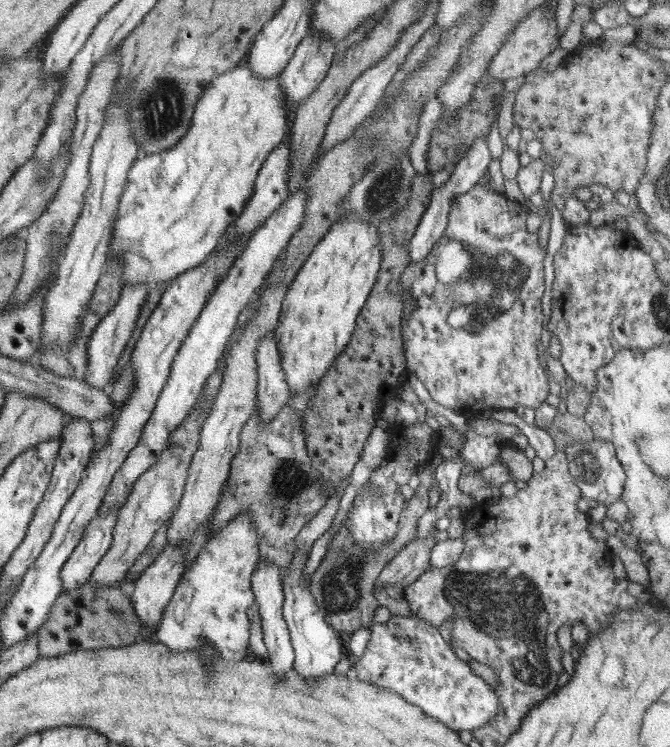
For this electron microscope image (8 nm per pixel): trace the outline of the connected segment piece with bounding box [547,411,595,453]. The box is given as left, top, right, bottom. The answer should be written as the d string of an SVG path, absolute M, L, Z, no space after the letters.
M568 411L558 413L547 430L554 440L555 453L565 451L566 446L574 441L588 442L595 438L584 417Z

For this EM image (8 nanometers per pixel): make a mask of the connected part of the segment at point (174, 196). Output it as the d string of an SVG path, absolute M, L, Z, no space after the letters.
M240 62L238 66L226 71L219 78L215 79L212 87L204 90L203 96L196 106L195 116L191 120L190 130L187 132L178 144L166 151L152 153L151 155L140 156L135 160L134 166L131 168L130 175L128 176L128 186L119 200L119 215L116 218L114 230L112 230L111 250L109 255L114 255L122 261L124 265L124 274L122 274L122 288L126 283L148 283L157 285L164 281L172 281L178 275L184 274L184 271L190 271L191 268L198 267L204 260L212 254L216 246L219 246L224 234L226 234L228 227L236 219L240 218L240 214L244 212L244 206L247 206L251 195L255 192L255 180L259 176L259 170L266 162L268 155L283 142L283 139L288 136L286 130L286 97L282 87L282 80L280 76L272 77L272 79L260 79L252 71L248 62Z

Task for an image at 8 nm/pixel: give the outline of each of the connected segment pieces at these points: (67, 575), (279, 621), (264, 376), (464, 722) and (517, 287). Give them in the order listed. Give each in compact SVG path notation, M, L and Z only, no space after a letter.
M118 507L106 515L98 512L86 525L78 546L60 570L63 591L76 589L78 585L86 583L91 578L100 558L108 552L112 544L112 532L116 526L118 514Z
M260 560L260 567L256 567L255 574L252 575L252 585L255 591L256 604L259 606L260 618L262 619L263 641L268 649L268 657L271 664L272 673L276 677L286 675L293 667L295 652L291 644L291 636L283 618L283 602L285 592L280 583L280 568L276 564Z
M267 335L257 349L258 366L257 408L264 422L270 422L290 401L291 391L280 363L276 336Z
M416 614L413 617L392 615L390 621L386 623L374 622L370 628L371 635L366 650L354 666L354 673L358 678L398 693L404 697L404 700L419 706L425 713L456 731L473 731L491 722L492 718L496 718L496 714L499 714L501 710L499 694L480 676L476 675L467 662L454 654L450 644L444 640L431 622L424 621Z
M477 183L466 194L458 194L454 198L448 212L448 226L430 254L424 260L412 263L412 268L408 267L408 270L404 271L404 292L412 296L416 306L406 315L405 326L402 329L407 369L421 380L432 400L444 408L479 414L484 409L509 408L512 410L520 407L537 409L544 408L544 404L548 404L546 398L550 394L552 375L548 376L548 368L544 368L544 356L540 356L540 344L544 344L543 324L549 318L548 260L544 260L548 251L540 246L538 234L530 234L526 230L526 216L528 216L526 205L520 206L519 202L512 200L512 196L498 194L492 188L486 188L484 184Z

